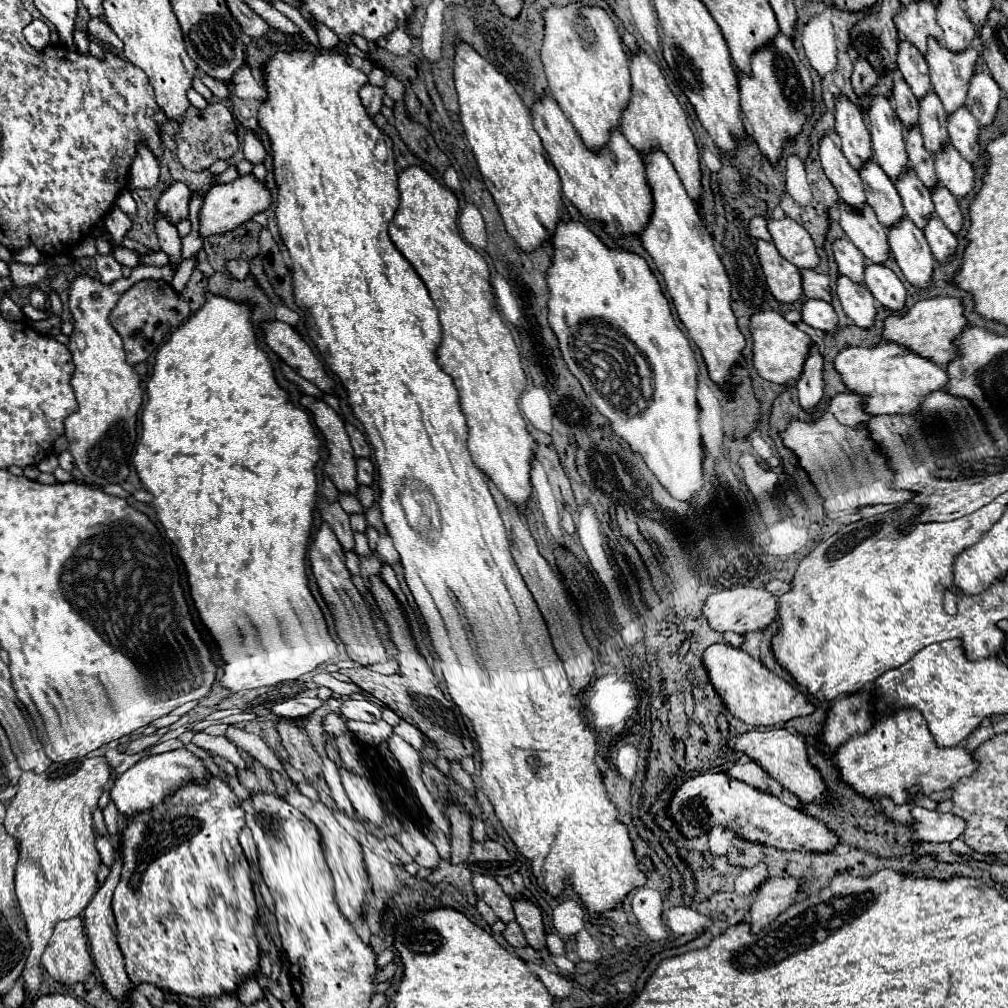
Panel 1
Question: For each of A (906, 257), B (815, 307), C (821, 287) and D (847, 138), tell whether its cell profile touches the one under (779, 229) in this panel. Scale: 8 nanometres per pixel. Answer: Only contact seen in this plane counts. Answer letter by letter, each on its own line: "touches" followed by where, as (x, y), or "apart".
A: apart
B: apart
C: touches (807, 268)
D: apart

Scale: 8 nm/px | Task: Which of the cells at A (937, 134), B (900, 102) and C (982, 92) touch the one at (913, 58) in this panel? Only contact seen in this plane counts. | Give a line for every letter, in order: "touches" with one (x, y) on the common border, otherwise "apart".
A: touches (924, 94)
B: touches (909, 88)
C: apart

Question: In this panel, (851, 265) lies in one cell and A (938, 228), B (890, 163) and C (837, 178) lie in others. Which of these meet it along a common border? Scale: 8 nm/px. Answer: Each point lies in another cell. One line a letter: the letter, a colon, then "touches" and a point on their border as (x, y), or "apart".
A: apart
B: apart
C: apart

